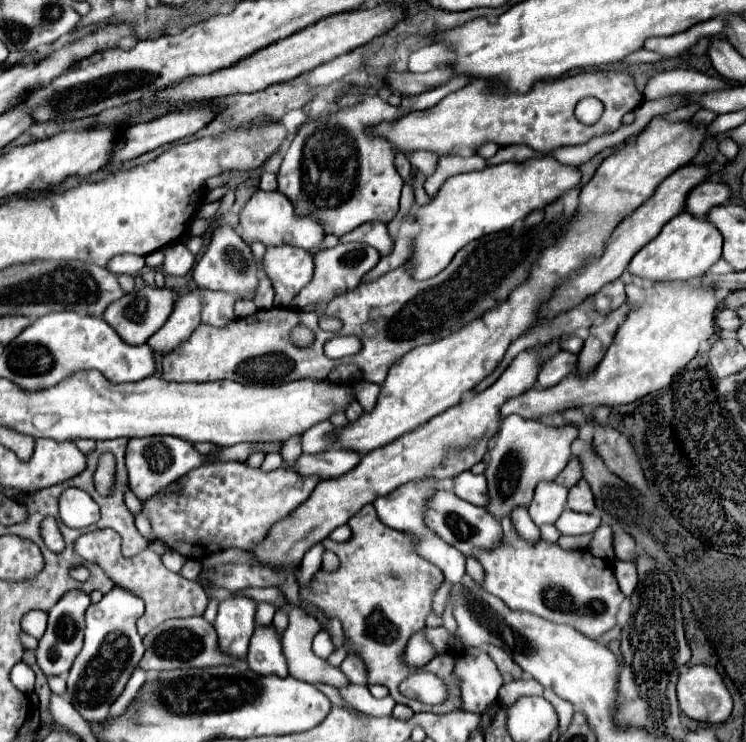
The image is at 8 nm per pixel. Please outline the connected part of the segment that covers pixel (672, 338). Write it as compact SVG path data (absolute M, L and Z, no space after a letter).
M656 282L652 288L640 288L636 284L626 286L626 304L630 306L624 322L620 324L614 342L606 350L602 362L598 368L588 374L588 376L578 376L570 374L566 376L560 384L540 390L532 388L526 390L522 396L508 400L502 406L502 416L508 414L520 414L520 416L534 416L538 418L540 414L550 414L554 410L564 410L564 406L616 406L616 404L630 404L654 390L662 390L672 382L672 376L682 370L696 354L700 348L700 342L710 340L714 334L714 316L716 316L716 290L710 286L702 284L686 284L686 282Z

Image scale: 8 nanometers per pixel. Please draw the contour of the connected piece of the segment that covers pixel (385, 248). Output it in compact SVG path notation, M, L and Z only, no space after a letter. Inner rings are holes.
M366 222L358 226L358 230L352 230L340 238L342 242L366 242L374 246L380 256L388 256L392 252L392 238L386 230L386 224L382 222Z

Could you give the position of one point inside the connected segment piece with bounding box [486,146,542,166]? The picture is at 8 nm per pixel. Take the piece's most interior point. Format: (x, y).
(509, 153)

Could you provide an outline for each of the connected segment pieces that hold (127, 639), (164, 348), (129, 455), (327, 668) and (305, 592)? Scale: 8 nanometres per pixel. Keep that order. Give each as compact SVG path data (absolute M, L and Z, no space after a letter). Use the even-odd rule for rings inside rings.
M114 586L108 594L102 596L98 604L92 604L88 608L84 648L74 660L68 674L68 698L88 722L102 722L106 718L110 704L120 696L132 670L144 656L146 648L136 628L142 614L142 598L120 586Z
M198 288L178 296L166 324L148 338L152 350L166 354L174 346L178 346L178 342L182 342L182 338L188 338L190 332L194 332L196 326L200 324L200 312L202 312L202 296Z
M154 436L154 438L134 438L128 442L126 450L126 470L128 470L129 486L140 498L146 500L170 482L182 478L190 470L210 462L212 458L200 454L194 444L182 440L182 438L170 438L170 436Z
M292 606L292 610L288 612L288 628L284 630L282 638L284 638L284 652L286 652L286 658L288 658L288 670L290 670L290 676L294 678L300 678L304 682L310 682L310 684L318 684L318 682L324 682L324 684L330 684L334 688L344 688L346 684L350 684L350 680L346 678L346 674L336 668L336 666L330 666L328 660L324 658L318 658L312 648L310 648L310 642L312 638L320 632L320 624L314 616L308 616L306 612L302 612L298 606Z
M366 504L356 512L348 520L348 526L352 530L348 542L334 542L330 538L322 540L324 548L332 550L340 558L340 568L336 572L316 572L312 586L302 588L300 596L320 608L328 618L340 618L344 634L350 638L350 650L360 654L368 668L368 684L384 684L398 704L406 704L414 712L444 714L460 708L458 686L452 676L452 652L432 658L426 668L422 668L424 672L432 672L444 680L448 686L448 700L432 706L420 700L410 700L398 692L400 682L414 672L414 668L400 662L400 654L404 652L408 638L424 626L424 618L431 612L432 594L444 582L444 574L414 552L408 534L382 524L372 504Z

